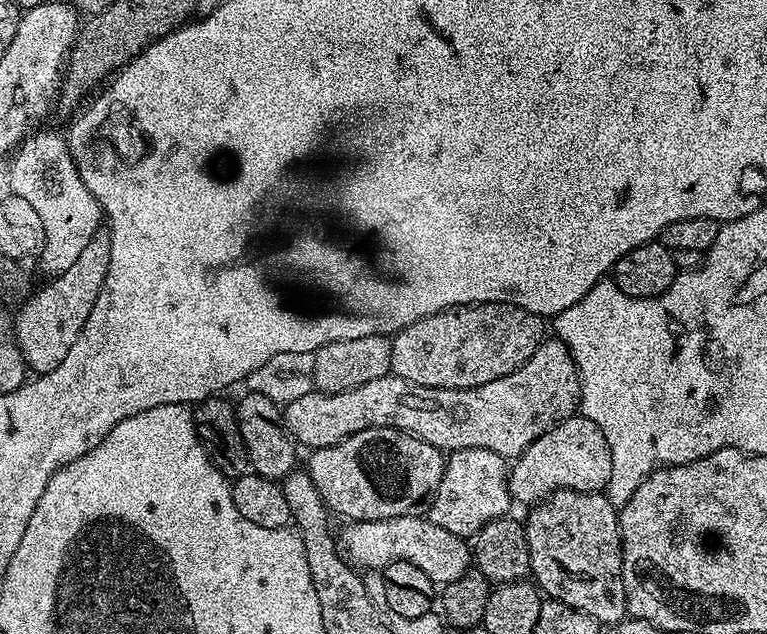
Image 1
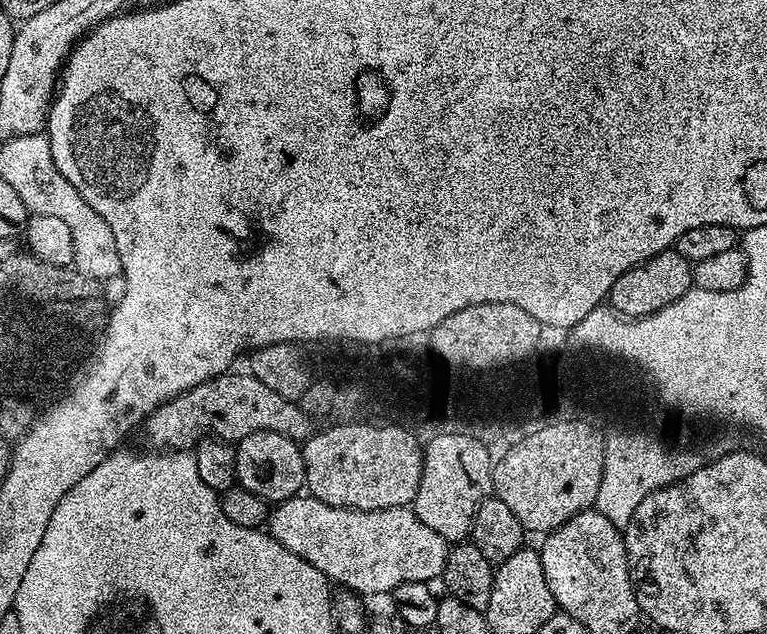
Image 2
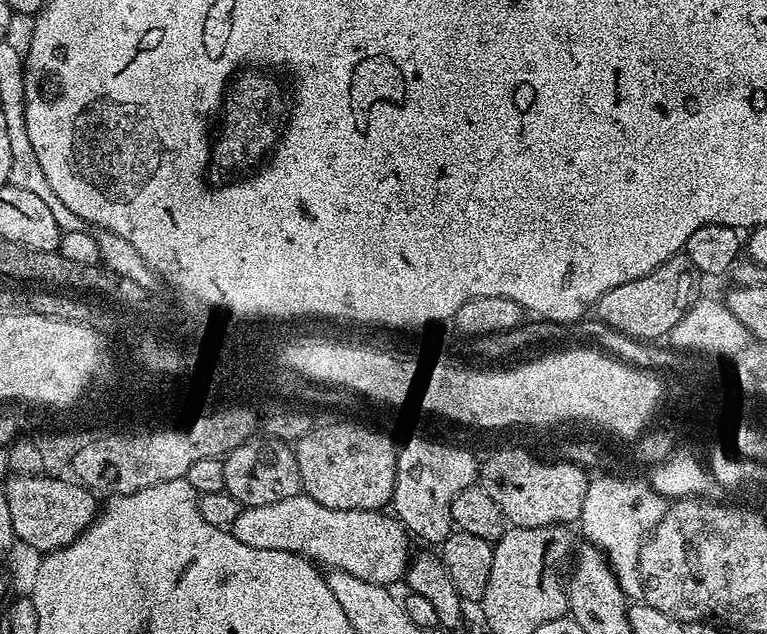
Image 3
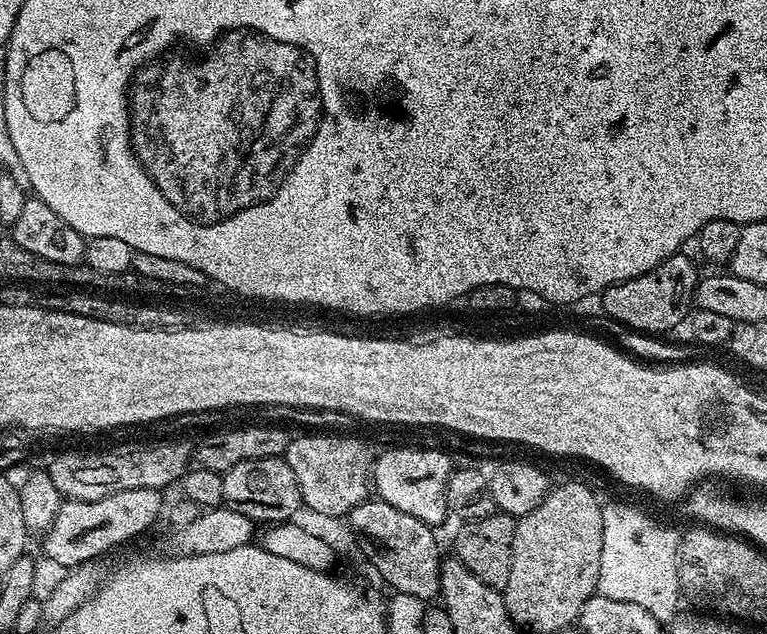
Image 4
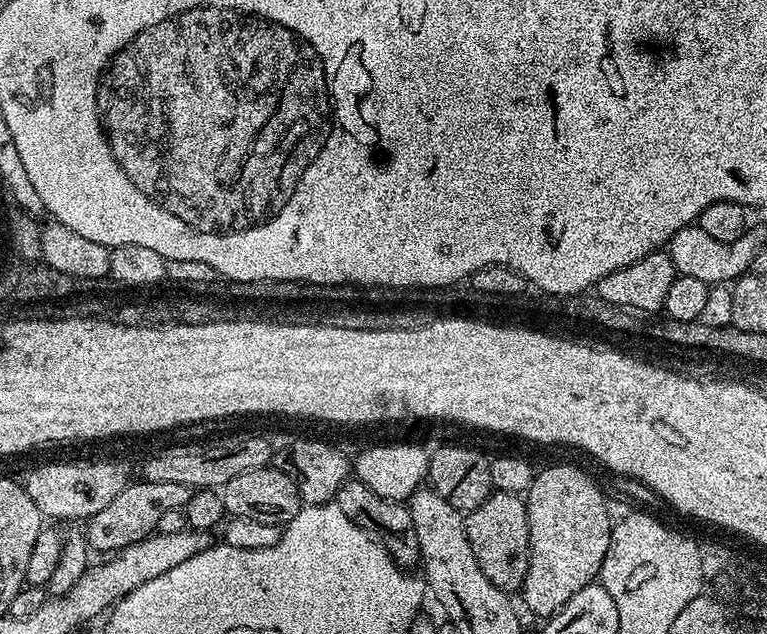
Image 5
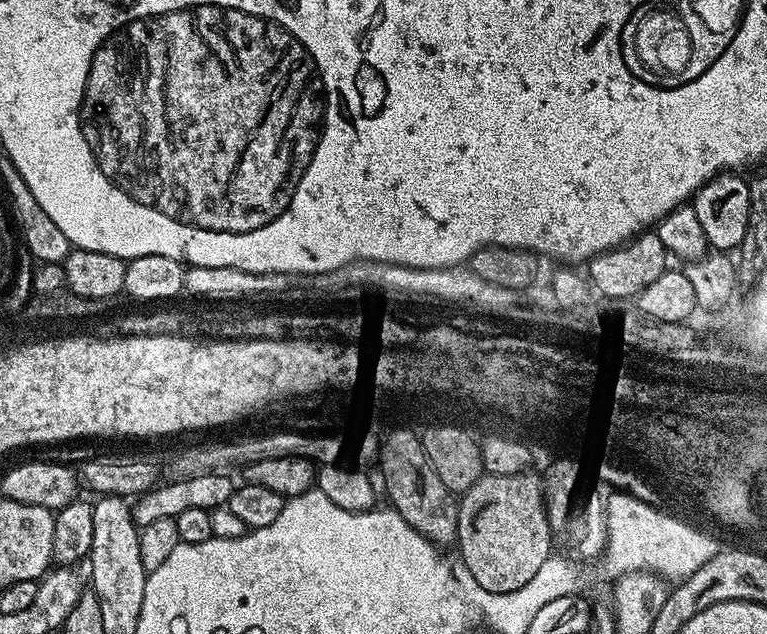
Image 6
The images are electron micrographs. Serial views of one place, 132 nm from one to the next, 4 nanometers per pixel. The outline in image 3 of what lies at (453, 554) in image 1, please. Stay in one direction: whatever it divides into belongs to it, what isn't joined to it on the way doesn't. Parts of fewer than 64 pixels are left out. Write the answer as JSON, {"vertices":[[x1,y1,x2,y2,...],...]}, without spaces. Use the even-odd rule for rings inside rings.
{"vertices":[[307,494,294,498,282,498,282,502,270,502,270,506,241,507,230,531,234,538,238,538,238,542,246,546,254,546,254,550,294,552,325,569,354,574,354,578,362,578,366,582,385,586,392,586,395,580,403,581,410,563,410,551,408,552,410,533,395,515,384,510,375,512,334,510,330,506,322,506,322,502,314,502,314,498,310,498]]}

